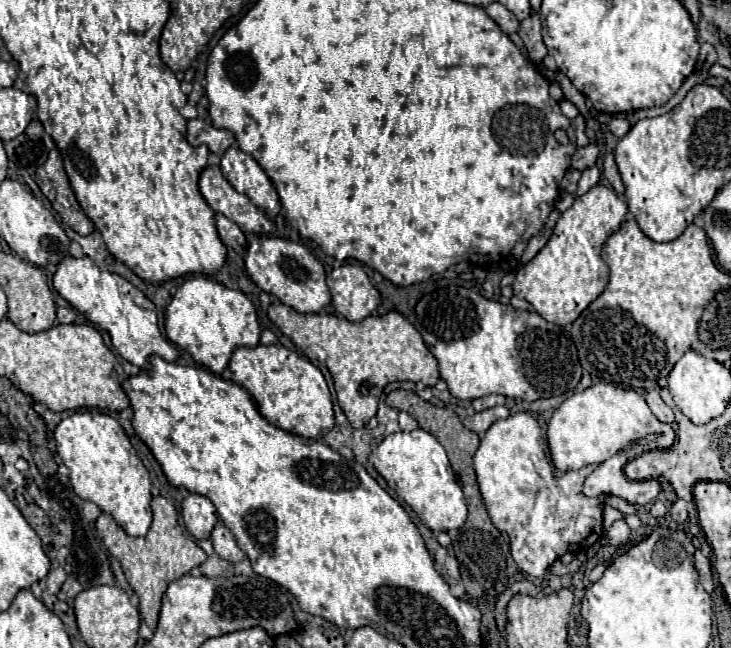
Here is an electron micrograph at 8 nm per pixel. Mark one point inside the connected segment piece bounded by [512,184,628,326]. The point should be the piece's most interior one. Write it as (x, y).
(568, 273)

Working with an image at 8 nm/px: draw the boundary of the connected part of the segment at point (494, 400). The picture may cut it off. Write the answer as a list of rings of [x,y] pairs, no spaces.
[[[490,394],[490,396],[484,396],[484,398],[478,398],[478,400],[472,400],[472,406],[476,412],[482,412],[482,410],[488,410],[492,406],[500,406],[504,404],[506,398],[504,396],[496,396],[496,394]]]

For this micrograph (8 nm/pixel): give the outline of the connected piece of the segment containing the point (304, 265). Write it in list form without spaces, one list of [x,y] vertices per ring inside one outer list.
[[[256,236],[248,244],[246,270],[258,288],[274,294],[280,302],[292,306],[298,312],[318,312],[330,302],[324,266],[302,244],[284,238]]]

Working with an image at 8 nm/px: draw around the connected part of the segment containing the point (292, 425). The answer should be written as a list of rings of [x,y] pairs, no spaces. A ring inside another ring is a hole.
[[[280,344],[236,348],[230,360],[232,380],[248,390],[260,414],[274,426],[302,438],[318,440],[334,428],[332,396],[322,372],[302,354]]]

